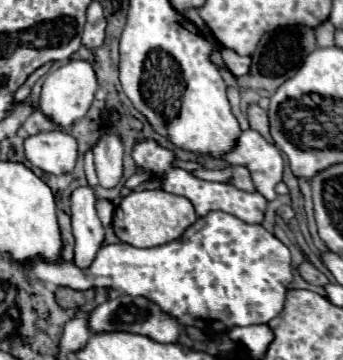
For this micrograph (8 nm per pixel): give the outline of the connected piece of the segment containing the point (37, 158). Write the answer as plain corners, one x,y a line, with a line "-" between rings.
48,131
28,137
24,143
26,159
46,173
70,173
78,159
78,143
64,131

